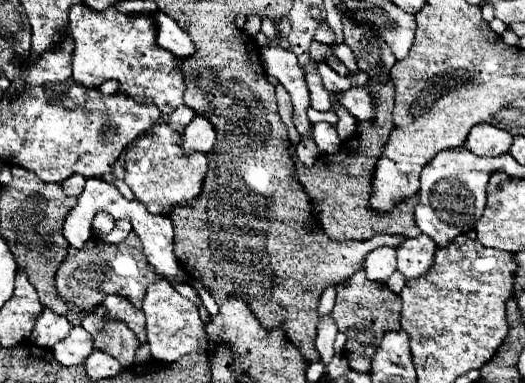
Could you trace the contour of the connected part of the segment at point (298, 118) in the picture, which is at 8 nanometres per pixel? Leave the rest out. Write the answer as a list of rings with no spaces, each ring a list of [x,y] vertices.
[[[263,47],[261,61],[263,61],[267,75],[277,77],[283,83],[283,87],[287,89],[287,93],[293,101],[293,123],[295,123],[295,129],[299,131],[301,139],[311,139],[313,125],[307,119],[307,109],[311,105],[309,91],[307,91],[303,69],[297,63],[297,57],[283,47]]]

